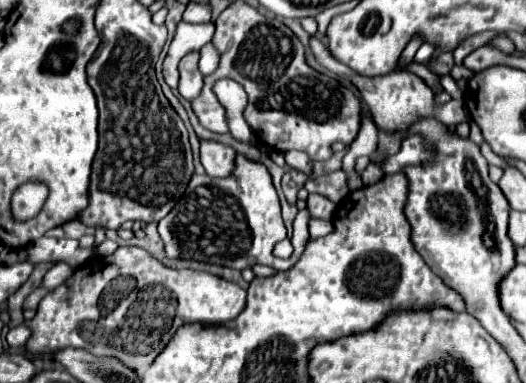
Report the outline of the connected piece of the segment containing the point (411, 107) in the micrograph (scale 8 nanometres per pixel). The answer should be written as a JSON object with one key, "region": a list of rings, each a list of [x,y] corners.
{"region":[[[396,70],[396,72],[384,74],[384,76],[372,76],[372,78],[352,76],[348,80],[362,92],[366,104],[372,110],[376,126],[386,132],[400,132],[404,136],[408,126],[424,116],[434,116],[436,120],[440,120],[448,126],[456,126],[458,122],[468,120],[468,112],[463,99],[451,99],[445,104],[437,105],[434,101],[434,94],[426,86],[426,82],[408,70]]]}

